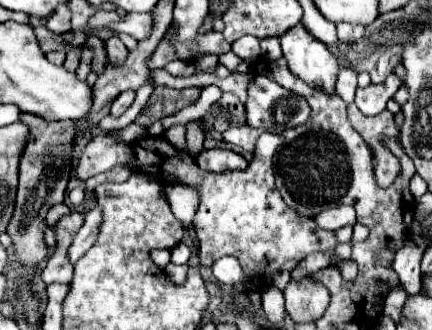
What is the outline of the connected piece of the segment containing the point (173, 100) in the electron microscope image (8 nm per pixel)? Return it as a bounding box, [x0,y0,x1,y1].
[136,87,200,127]

